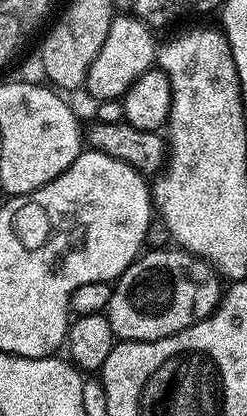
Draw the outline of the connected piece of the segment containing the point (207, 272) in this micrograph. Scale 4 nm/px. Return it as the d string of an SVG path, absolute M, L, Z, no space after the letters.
M169 247L139 255L113 281L104 315L119 341L168 338L196 322L207 320L222 301L224 280L215 265L193 252Z

